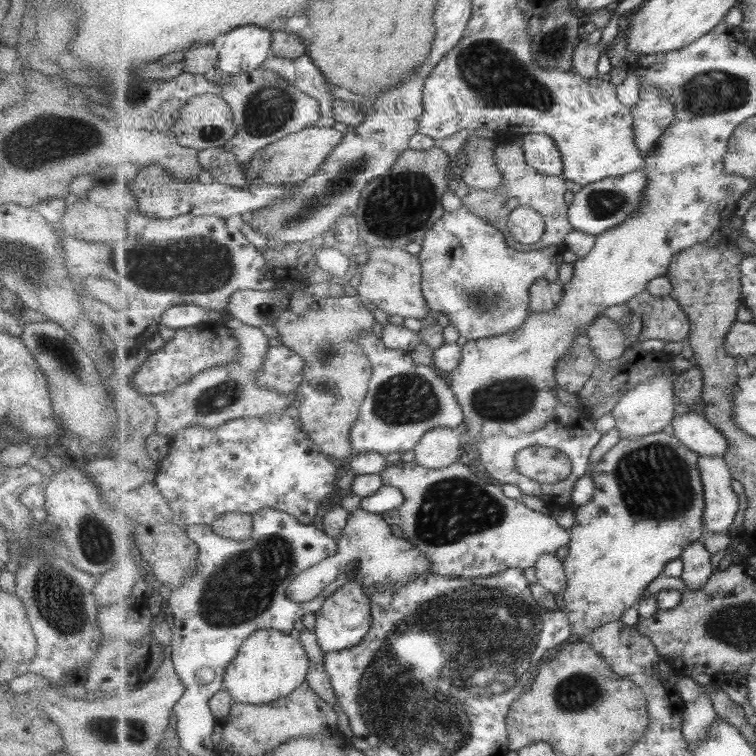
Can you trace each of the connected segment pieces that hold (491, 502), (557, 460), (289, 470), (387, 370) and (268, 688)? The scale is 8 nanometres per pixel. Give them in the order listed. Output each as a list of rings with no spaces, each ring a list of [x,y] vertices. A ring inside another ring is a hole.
[[[413,460],[390,464],[381,474],[385,485],[400,488],[405,496],[405,502],[398,509],[383,513],[382,516],[390,526],[399,527],[405,539],[412,541],[429,556],[429,560],[433,560],[433,573],[453,579],[476,579],[499,575],[511,568],[527,570],[536,566],[541,555],[555,554],[559,548],[569,545],[571,531],[560,528],[554,517],[529,508],[524,501],[507,498],[501,484],[491,484],[477,472],[471,472],[469,466],[472,464],[455,462],[453,466],[435,470]]]
[[[535,444],[519,451],[517,468],[533,481],[551,485],[571,476],[572,462],[559,449]]]
[[[290,412],[237,418],[219,429],[183,428],[169,439],[169,456],[156,465],[154,482],[173,509],[173,523],[183,529],[192,525],[210,526],[226,512],[254,515],[267,507],[288,512],[302,524],[312,525],[321,502],[335,490],[342,473],[342,469],[329,460],[330,456],[311,440],[298,415]]]
[[[369,329],[369,332],[363,331],[357,342],[361,348],[365,348],[365,354],[373,364],[372,382],[368,394],[362,404],[361,414],[351,424],[351,443],[353,443],[354,452],[379,452],[383,456],[397,452],[407,452],[415,450],[417,443],[426,432],[433,428],[457,428],[465,423],[464,409],[457,400],[456,392],[453,392],[452,386],[445,382],[445,378],[438,372],[432,364],[421,365],[415,364],[410,356],[410,351],[392,349],[385,345],[382,337],[377,338],[377,334]]]
[[[261,629],[255,631],[241,645],[236,659],[230,664],[225,674],[224,688],[231,693],[235,702],[250,705],[269,704],[295,692],[307,680],[309,668],[311,668],[311,661],[300,638],[292,638],[289,632],[277,629]]]

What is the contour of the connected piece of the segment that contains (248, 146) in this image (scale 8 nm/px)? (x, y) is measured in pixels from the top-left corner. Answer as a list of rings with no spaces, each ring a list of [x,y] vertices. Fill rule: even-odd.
[[[261,67],[250,73],[233,75],[222,86],[220,95],[231,106],[238,126],[237,136],[224,147],[235,154],[245,172],[249,171],[251,161],[259,149],[286,138],[293,132],[315,127],[322,117],[319,113],[319,101],[305,94],[277,71],[267,71]]]

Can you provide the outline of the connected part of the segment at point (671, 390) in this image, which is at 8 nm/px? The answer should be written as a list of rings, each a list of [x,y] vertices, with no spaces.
[[[655,376],[652,380],[637,385],[633,390],[629,390],[627,394],[618,399],[611,410],[617,422],[615,429],[620,433],[620,439],[663,432],[676,417],[678,405],[675,381],[668,377]]]

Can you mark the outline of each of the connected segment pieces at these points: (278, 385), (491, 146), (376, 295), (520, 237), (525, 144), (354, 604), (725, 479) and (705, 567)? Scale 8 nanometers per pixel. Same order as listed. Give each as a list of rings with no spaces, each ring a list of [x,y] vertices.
[[[271,338],[271,348],[256,378],[262,388],[292,396],[304,384],[304,370],[304,357],[285,346],[279,338]]]
[[[470,135],[466,141],[469,153],[469,166],[463,170],[463,182],[476,189],[491,192],[503,186],[503,174],[495,162],[495,146],[499,144],[499,136],[483,138]]]
[[[398,247],[363,248],[369,252],[369,257],[367,264],[361,267],[363,274],[356,284],[358,294],[387,315],[401,316],[404,320],[407,318],[421,320],[429,316],[430,307],[422,288],[422,265],[419,256],[409,254]]]
[[[520,206],[513,210],[508,226],[517,242],[535,247],[544,238],[546,224],[543,214],[537,209]]]
[[[543,133],[526,134],[520,142],[527,162],[547,176],[563,176],[564,162],[554,138]]]
[[[353,578],[329,596],[324,602],[323,608],[316,615],[315,634],[317,635],[319,645],[326,653],[344,651],[349,647],[356,647],[365,639],[373,626],[370,596],[363,590],[361,581]]]
[[[700,455],[700,469],[706,494],[706,531],[728,534],[741,510],[739,496],[732,487],[731,468],[723,456]]]
[[[702,540],[687,547],[681,555],[685,566],[682,579],[692,591],[700,591],[715,574],[711,555]]]

